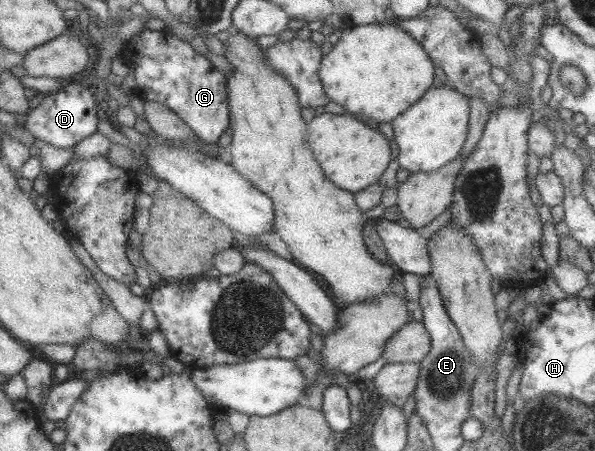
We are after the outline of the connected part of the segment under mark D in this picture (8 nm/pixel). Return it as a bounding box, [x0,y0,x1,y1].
[24,82,102,148]

